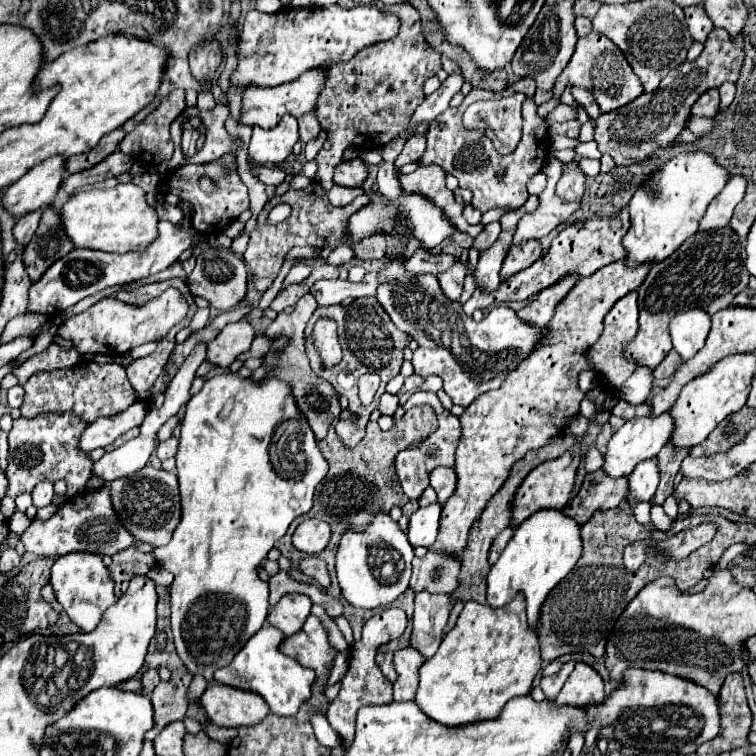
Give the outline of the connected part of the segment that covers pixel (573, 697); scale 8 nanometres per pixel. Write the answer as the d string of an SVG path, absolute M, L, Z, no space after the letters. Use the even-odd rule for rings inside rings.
M577 663L575 671L567 679L555 701L557 705L585 707L589 703L601 703L603 699L605 699L605 689L599 673L585 663Z

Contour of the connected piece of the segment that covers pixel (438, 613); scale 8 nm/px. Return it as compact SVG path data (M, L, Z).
M427 591L415 595L411 647L417 649L425 659L435 655L449 613L451 613L449 595L431 595Z

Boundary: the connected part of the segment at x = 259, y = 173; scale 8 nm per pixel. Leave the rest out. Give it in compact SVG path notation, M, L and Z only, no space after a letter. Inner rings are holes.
M251 167L251 173L253 173L253 177L257 177L261 183L265 183L265 185L273 185L273 187L277 187L279 183L283 183L283 179L285 179L285 175L287 175L287 171L285 169L281 169L281 167L275 167L275 169L269 169L269 167Z

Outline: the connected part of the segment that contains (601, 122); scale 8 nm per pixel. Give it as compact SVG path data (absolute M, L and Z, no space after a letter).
M715 27L707 41L703 53L695 61L685 61L677 69L671 69L667 77L663 77L661 85L653 93L643 93L629 105L601 113L595 119L595 135L597 147L603 155L611 155L615 165L633 165L647 159L651 153L661 149L661 145L669 145L685 127L691 105L709 89L719 89L725 81L737 83L739 71L743 65L743 37L731 39L725 29Z

